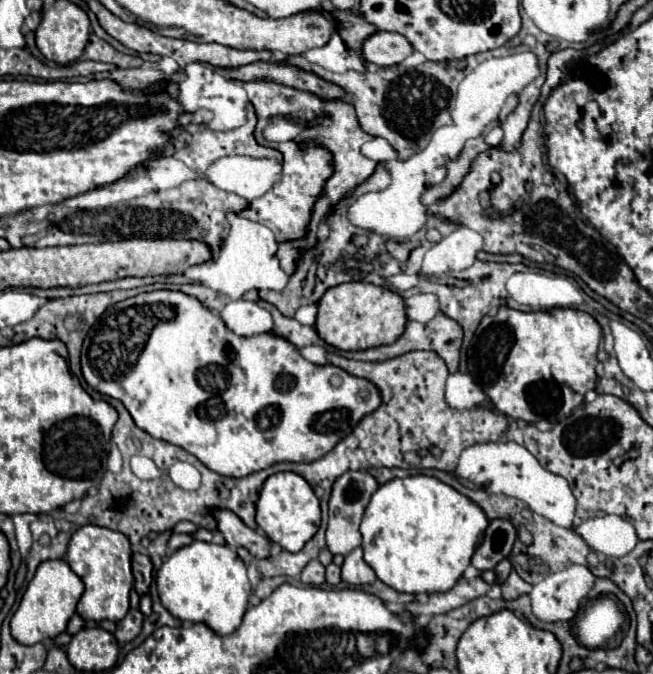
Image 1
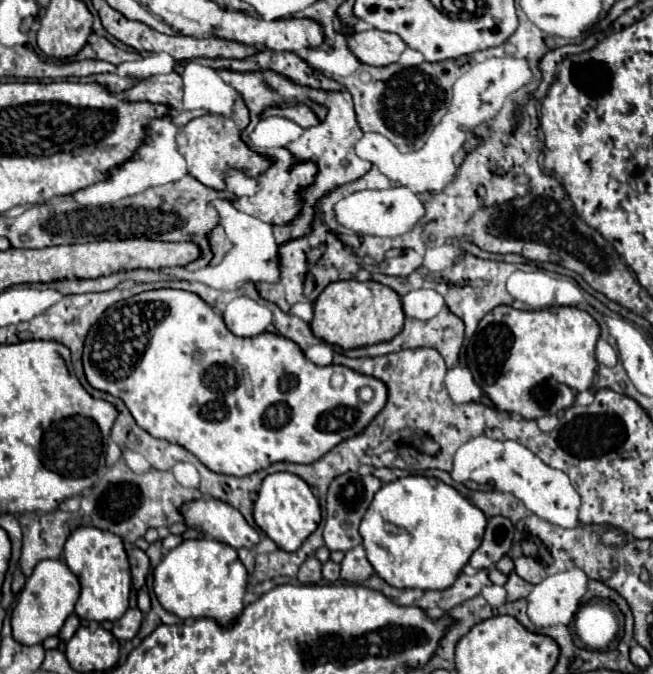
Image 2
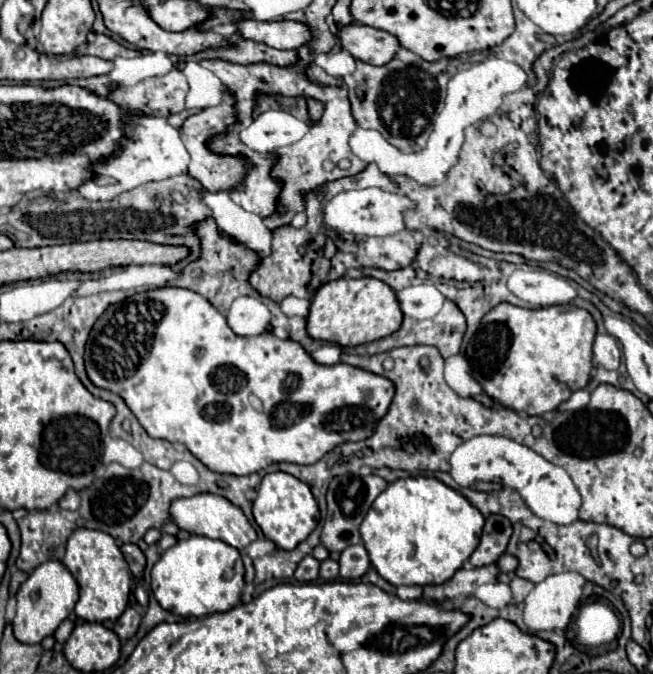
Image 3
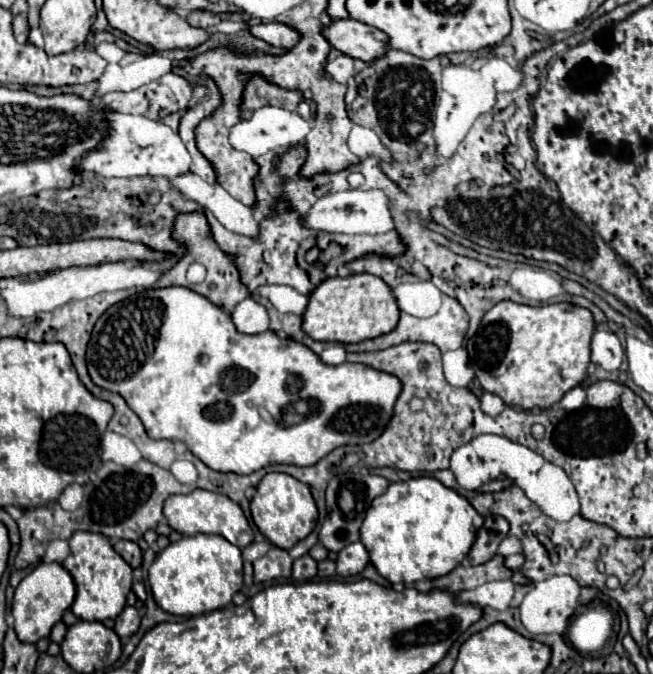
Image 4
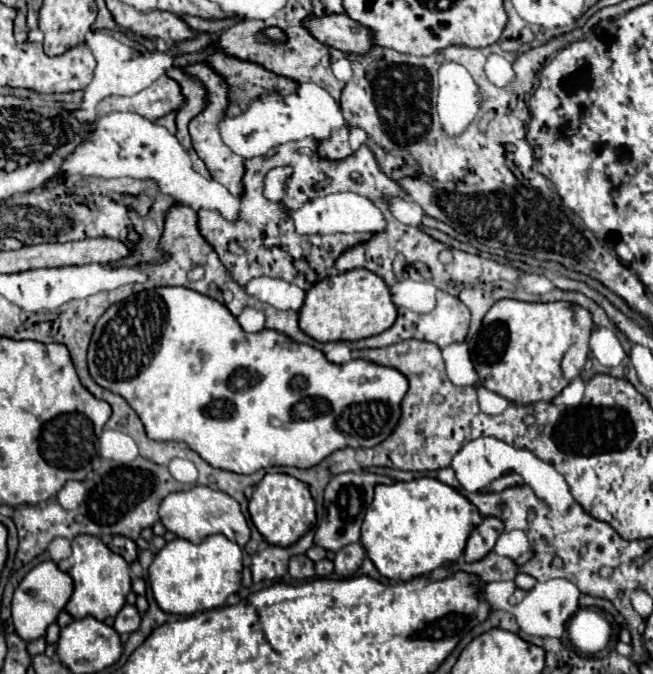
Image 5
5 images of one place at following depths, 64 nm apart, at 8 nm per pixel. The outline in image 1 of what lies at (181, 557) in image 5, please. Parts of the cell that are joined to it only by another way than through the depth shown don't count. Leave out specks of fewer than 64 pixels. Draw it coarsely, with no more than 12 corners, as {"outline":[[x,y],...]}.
{"outline":[[198,542],[164,560],[174,618],[232,634],[248,610],[246,564]]}

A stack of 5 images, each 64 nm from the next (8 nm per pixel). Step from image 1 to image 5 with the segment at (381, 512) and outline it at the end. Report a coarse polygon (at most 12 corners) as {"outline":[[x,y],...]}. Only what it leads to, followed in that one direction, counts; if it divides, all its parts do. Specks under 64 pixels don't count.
{"outline":[[436,478],[376,486],[360,542],[408,582],[462,558],[480,512]]}

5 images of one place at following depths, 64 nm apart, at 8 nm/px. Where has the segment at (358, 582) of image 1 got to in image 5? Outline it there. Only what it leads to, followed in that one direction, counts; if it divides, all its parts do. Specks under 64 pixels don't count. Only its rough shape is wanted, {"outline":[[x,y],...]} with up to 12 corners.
{"outline":[[360,542],[348,544],[334,556],[334,572],[354,576],[366,558]]}

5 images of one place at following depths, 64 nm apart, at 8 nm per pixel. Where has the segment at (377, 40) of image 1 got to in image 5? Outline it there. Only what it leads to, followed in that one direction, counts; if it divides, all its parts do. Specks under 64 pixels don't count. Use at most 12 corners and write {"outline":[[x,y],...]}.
{"outline":[[346,14],[310,16],[314,38],[346,54],[374,48],[372,30]]}

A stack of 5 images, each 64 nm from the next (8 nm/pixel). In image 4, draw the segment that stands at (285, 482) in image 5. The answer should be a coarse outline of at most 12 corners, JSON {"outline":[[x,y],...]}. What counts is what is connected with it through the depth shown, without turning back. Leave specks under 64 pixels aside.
{"outline":[[266,474],[250,510],[258,530],[292,548],[318,516],[308,484]]}

